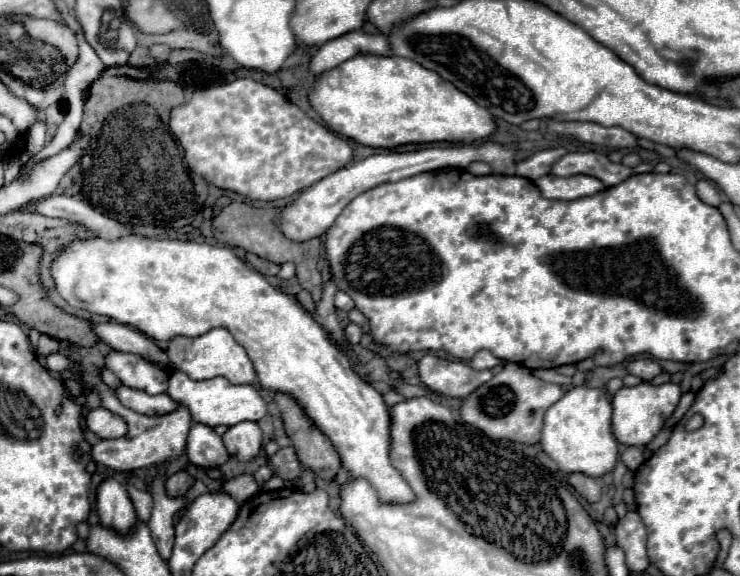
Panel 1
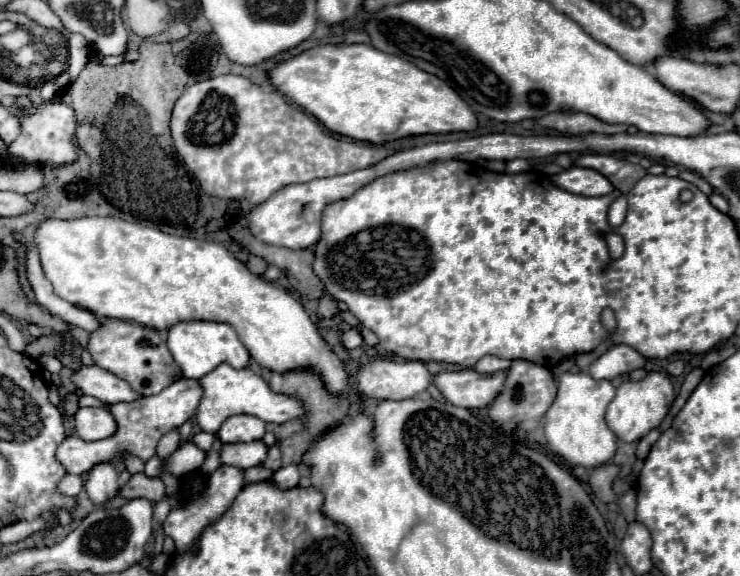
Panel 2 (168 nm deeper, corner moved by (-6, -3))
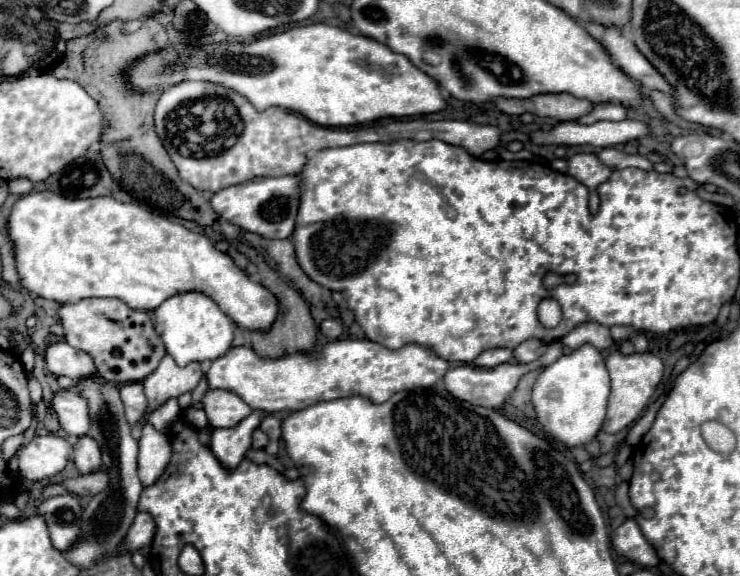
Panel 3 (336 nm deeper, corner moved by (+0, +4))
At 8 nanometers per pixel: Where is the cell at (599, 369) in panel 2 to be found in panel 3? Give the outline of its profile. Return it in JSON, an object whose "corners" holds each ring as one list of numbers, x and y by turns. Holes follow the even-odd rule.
{"corners":[[587,322,587,324,577,326,567,336,563,336,561,342,565,346,569,346,571,350,577,350,583,344,591,344,597,350,611,350,615,346,615,340,611,338,609,328,605,328,601,324,595,324,595,322]]}

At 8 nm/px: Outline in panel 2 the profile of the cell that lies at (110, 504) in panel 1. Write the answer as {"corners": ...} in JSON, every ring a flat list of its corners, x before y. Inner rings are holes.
{"corners":[[97,463,89,469,85,479,85,491,95,505,105,503,119,491,119,475,113,463]]}

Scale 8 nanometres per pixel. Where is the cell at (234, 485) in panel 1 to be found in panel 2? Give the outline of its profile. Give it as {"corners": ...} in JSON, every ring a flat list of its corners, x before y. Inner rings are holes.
{"corners":[[255,465,245,469,245,483,257,483,257,481,267,481,273,477,273,471,263,467,263,465]]}

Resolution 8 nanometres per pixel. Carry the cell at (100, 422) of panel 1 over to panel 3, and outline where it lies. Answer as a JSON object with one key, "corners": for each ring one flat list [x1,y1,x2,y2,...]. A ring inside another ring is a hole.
{"corners":[[65,390,65,392,57,392,53,394,53,400,51,400,57,416,59,416,59,422,61,422,61,428,69,434,69,436,85,436,91,428,91,416,89,416,89,402,71,392,71,390]]}

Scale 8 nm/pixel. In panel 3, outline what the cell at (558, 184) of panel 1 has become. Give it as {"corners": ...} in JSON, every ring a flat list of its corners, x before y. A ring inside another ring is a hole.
{"corners":[[575,154,569,160,567,174,585,184,587,188,597,188,611,176,611,170,603,166,595,154]]}

